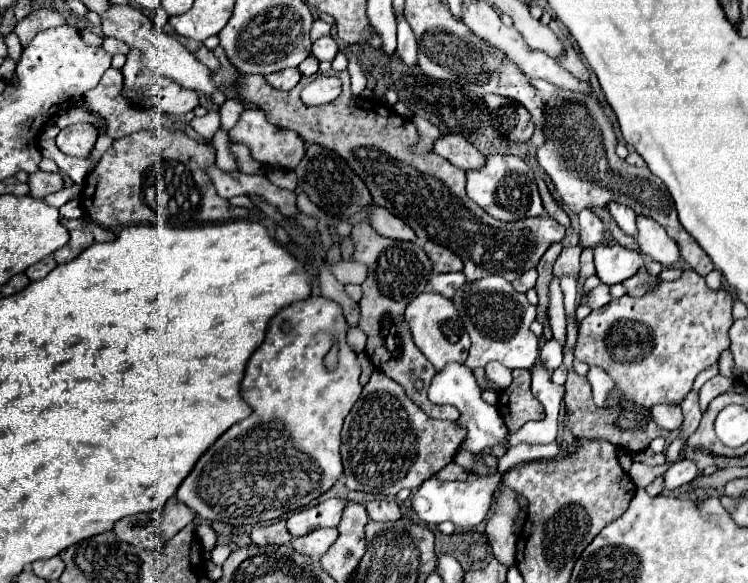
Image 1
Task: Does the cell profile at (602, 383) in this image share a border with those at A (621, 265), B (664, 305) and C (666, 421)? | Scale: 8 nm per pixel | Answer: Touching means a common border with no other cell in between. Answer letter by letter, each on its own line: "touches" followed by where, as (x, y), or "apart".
A: apart
B: touches (608, 374)
C: apart

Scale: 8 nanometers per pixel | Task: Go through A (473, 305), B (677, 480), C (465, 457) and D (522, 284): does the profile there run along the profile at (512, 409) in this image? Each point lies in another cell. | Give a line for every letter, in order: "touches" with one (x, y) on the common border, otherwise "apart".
A: touches (521, 369)
B: apart
C: apart
D: apart

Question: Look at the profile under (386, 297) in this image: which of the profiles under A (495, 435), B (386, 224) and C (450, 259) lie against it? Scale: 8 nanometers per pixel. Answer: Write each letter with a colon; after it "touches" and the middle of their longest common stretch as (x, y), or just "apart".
A: touches (441, 404)
B: touches (387, 236)
C: touches (427, 257)

